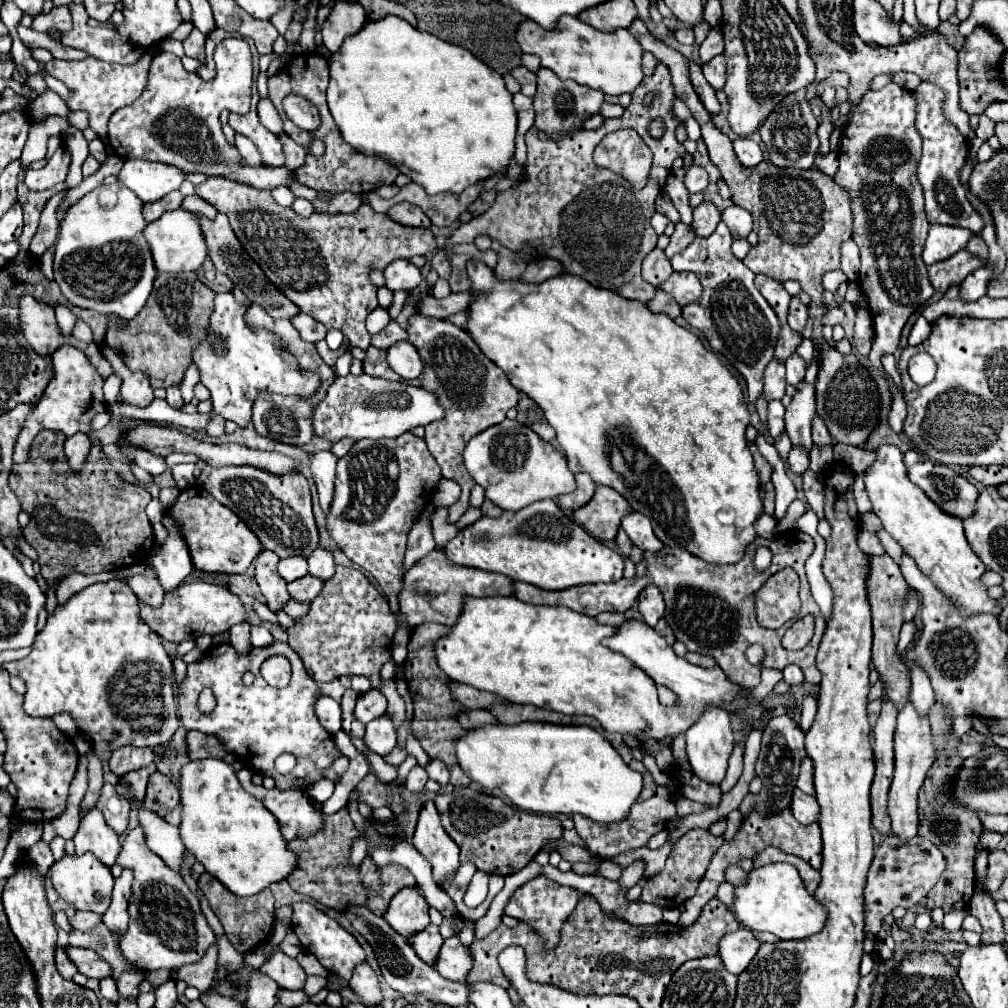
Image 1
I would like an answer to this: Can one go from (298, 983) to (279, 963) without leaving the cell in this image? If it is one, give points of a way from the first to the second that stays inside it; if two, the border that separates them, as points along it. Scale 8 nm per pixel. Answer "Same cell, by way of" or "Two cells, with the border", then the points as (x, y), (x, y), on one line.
Same cell, by way of (280, 978)

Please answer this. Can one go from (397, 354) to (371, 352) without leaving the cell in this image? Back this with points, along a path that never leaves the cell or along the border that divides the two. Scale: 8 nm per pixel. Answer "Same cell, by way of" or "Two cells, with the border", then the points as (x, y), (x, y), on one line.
Two cells, with the border (387, 350), (388, 365), (390, 365), (390, 367), (397, 373), (397, 376), (401, 377), (401, 380)

